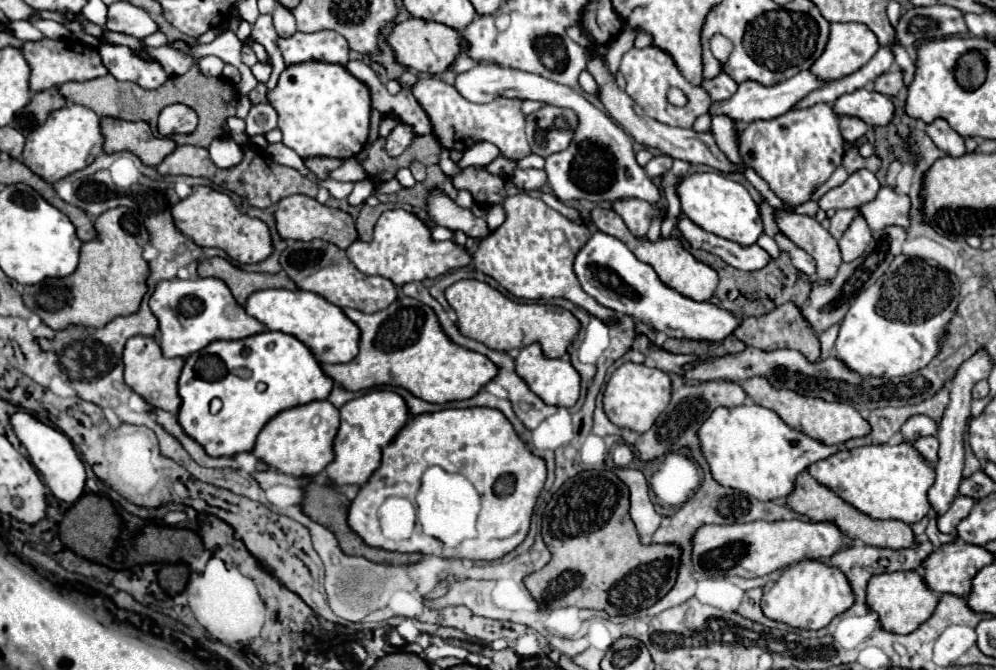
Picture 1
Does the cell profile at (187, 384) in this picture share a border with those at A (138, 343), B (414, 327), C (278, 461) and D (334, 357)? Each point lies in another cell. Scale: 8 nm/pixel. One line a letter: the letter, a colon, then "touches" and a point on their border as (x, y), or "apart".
A: touches (178, 386)
B: touches (327, 375)
C: touches (281, 411)
D: touches (299, 340)

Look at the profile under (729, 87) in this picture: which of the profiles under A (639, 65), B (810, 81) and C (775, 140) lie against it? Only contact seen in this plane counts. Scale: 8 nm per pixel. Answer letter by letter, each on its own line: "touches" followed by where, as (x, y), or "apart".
A: touches (708, 93)
B: touches (729, 97)
C: apart

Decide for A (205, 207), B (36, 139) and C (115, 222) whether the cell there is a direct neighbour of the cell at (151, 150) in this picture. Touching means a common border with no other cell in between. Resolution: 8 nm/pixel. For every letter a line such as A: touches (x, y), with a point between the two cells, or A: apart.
A: apart
B: touches (102, 134)
C: apart

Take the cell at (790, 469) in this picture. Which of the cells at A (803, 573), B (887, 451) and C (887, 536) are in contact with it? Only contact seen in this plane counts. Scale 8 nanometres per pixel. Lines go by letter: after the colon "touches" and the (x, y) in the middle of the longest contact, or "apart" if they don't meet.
A: apart
B: touches (823, 459)
C: touches (794, 483)

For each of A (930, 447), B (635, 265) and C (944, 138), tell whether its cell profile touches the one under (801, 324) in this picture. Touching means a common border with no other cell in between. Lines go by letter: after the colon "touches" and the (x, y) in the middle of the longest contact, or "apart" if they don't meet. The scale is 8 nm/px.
A: apart
B: touches (738, 326)
C: apart

